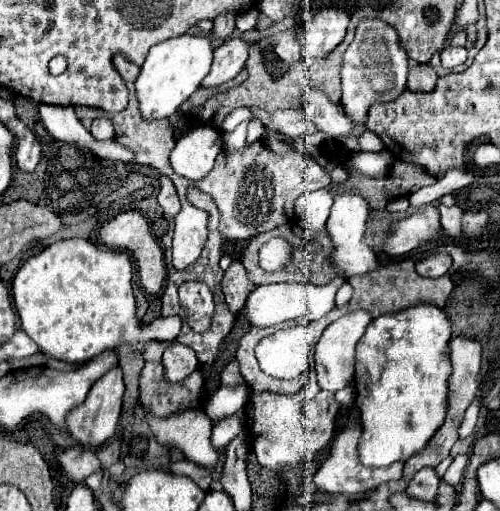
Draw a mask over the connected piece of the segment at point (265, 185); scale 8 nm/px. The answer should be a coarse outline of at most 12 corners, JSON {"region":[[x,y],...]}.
{"region":[[259,140],[221,152],[191,186],[221,212],[223,238],[249,240],[295,216],[331,180],[297,150]]}

